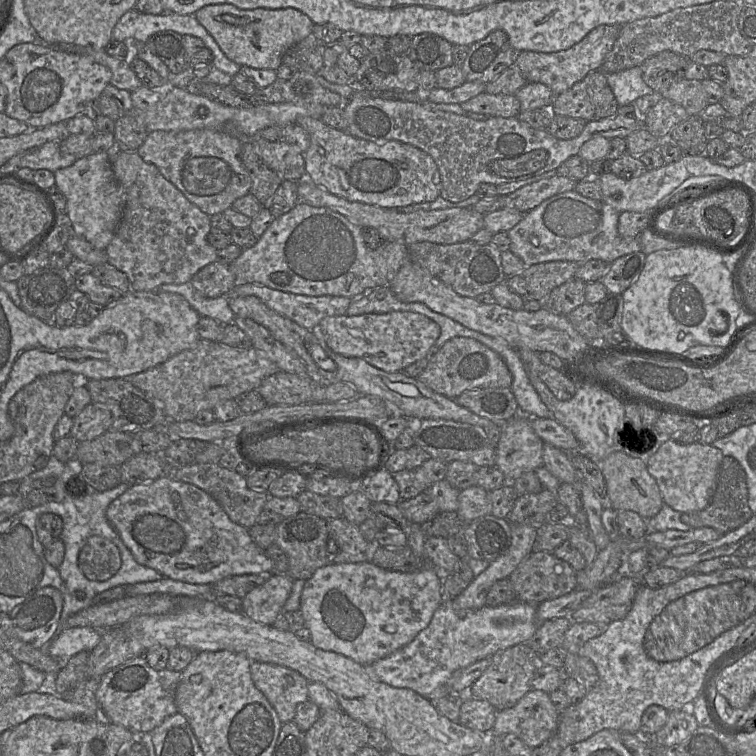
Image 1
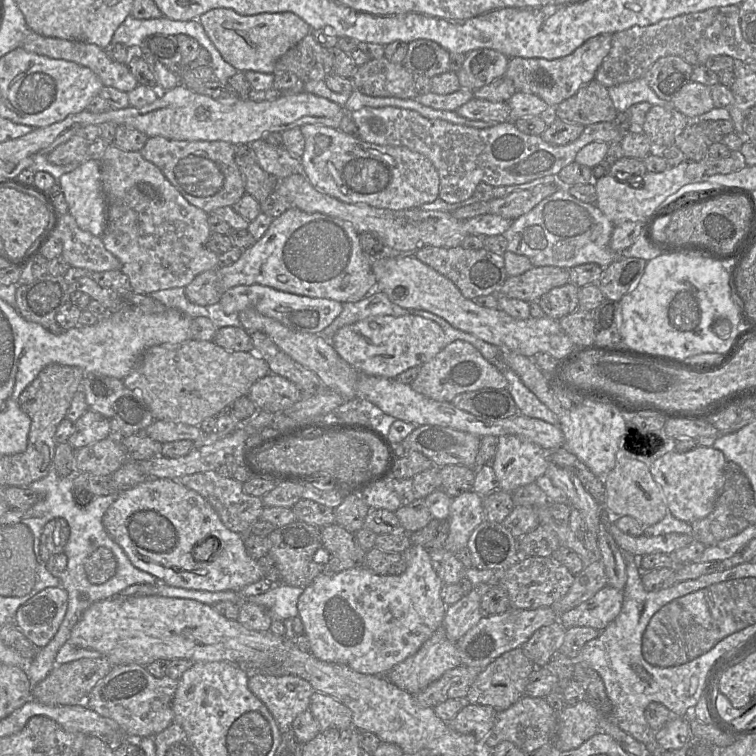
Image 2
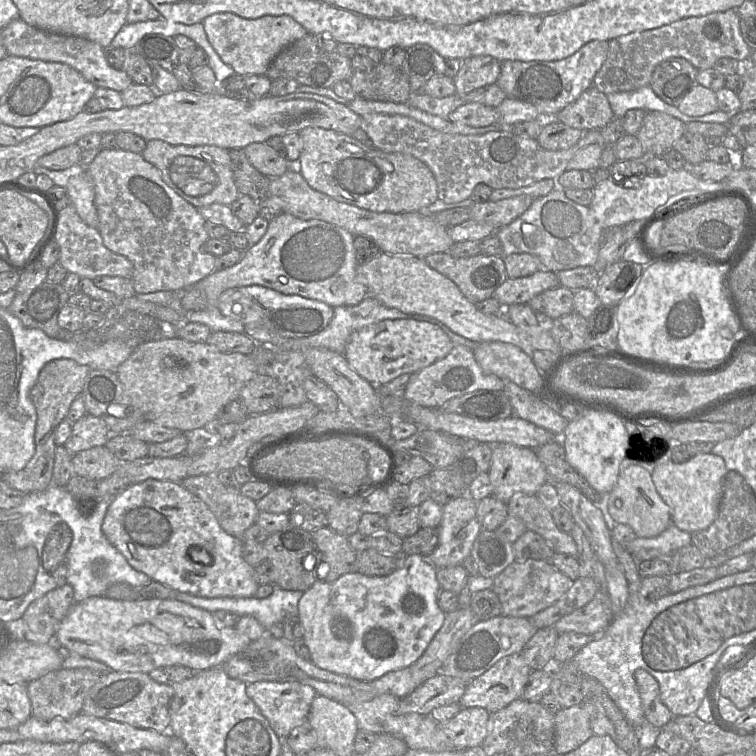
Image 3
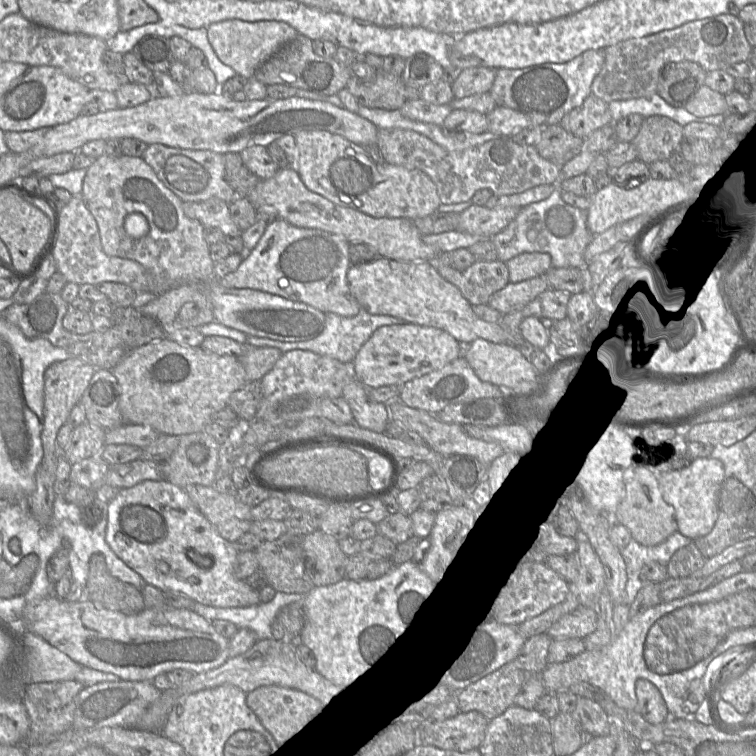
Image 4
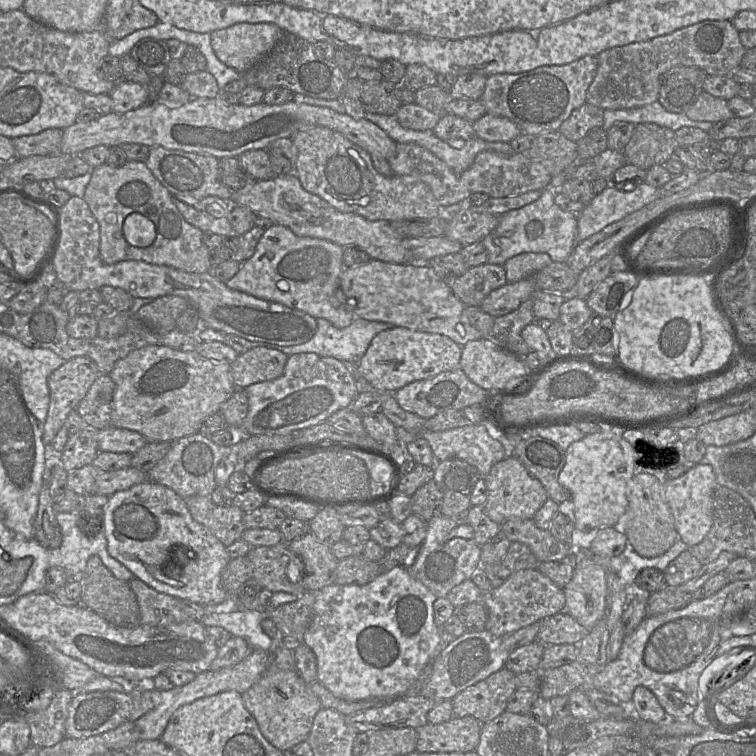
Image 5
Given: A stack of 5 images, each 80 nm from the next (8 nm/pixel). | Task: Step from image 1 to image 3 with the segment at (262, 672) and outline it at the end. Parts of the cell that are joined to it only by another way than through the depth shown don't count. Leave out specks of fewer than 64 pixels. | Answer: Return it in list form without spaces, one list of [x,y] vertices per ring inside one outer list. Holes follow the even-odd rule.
[[[292,680],[249,683],[246,693],[282,740],[289,736],[293,728],[307,720],[312,701],[318,695],[311,686]]]

